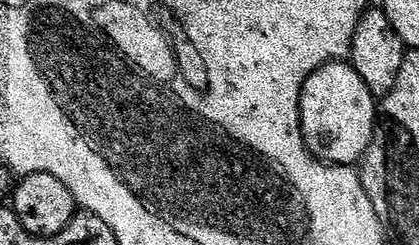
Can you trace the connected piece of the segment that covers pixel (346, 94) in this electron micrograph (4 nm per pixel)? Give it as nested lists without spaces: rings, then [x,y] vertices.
[[[331,62],[320,65],[302,88],[302,126],[311,137],[322,139],[326,147],[325,159],[335,166],[357,165],[357,160],[369,150],[374,140],[374,119],[379,119],[380,108],[366,84],[369,84],[367,77],[353,63]]]

